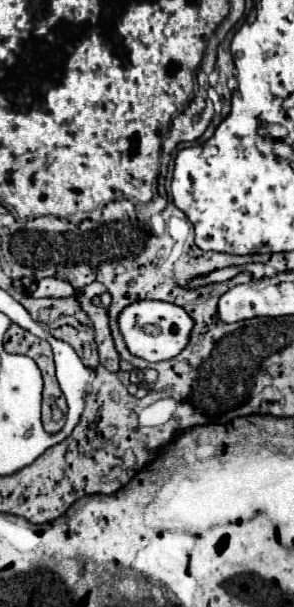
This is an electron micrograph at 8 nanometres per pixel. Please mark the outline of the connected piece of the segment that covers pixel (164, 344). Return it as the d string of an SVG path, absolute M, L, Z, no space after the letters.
M144 299L144 301L130 303L120 311L118 327L120 327L120 333L124 337L128 351L134 357L154 363L154 361L166 361L166 359L176 357L188 345L194 323L192 323L192 317L174 303Z

